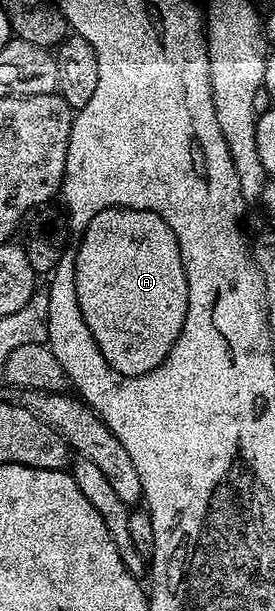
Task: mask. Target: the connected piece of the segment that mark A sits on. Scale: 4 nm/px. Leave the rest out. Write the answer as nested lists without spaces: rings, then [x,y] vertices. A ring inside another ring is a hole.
[[[110,207],[105,208],[92,218],[88,227],[83,229],[80,236],[81,242],[78,252],[74,254],[77,262],[76,266],[76,290],[77,300],[80,302],[81,313],[84,314],[84,320],[88,323],[88,328],[96,340],[100,352],[104,354],[105,360],[117,373],[124,374],[126,377],[143,376],[156,369],[166,360],[166,356],[171,352],[176,338],[183,328],[184,318],[187,316],[187,276],[183,268],[183,258],[180,254],[179,240],[173,233],[171,226],[164,218],[160,218],[154,211],[136,210],[135,208]]]

